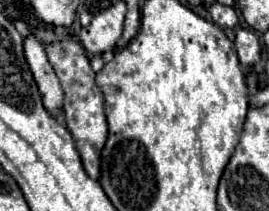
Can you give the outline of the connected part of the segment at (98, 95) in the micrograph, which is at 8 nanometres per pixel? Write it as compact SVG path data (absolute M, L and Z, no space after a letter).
M72 38L62 40L62 42L44 44L44 50L46 50L48 60L54 66L60 82L62 82L64 92L66 92L64 116L66 116L68 130L70 130L70 134L76 142L76 148L82 156L82 164L84 164L86 174L96 180L100 176L100 152L102 152L104 142L108 138L108 124L106 124L106 116L104 116L104 98L102 98L102 92L98 90L98 86L94 84L94 70L90 66L88 54Z

